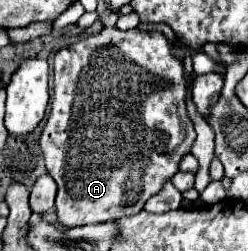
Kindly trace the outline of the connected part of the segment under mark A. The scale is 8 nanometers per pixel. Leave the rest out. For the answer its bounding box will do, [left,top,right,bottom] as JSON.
[40,27,194,227]

